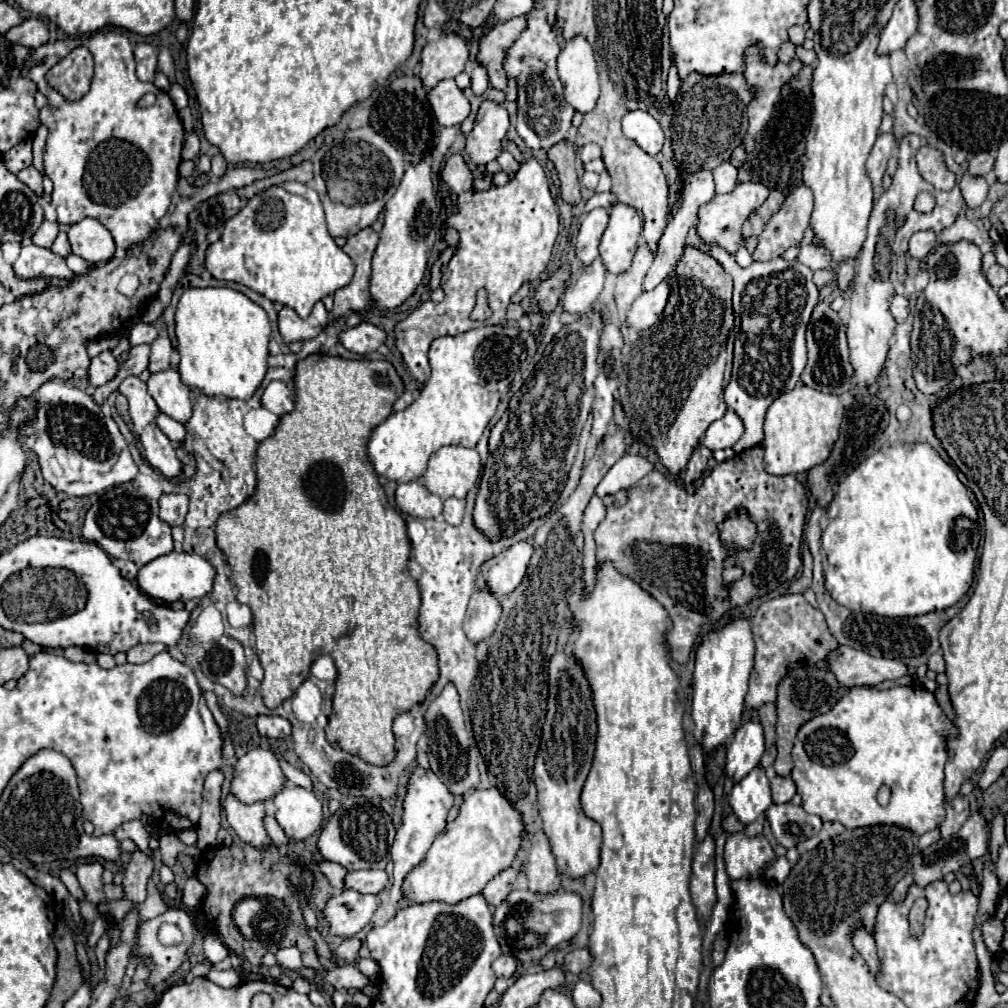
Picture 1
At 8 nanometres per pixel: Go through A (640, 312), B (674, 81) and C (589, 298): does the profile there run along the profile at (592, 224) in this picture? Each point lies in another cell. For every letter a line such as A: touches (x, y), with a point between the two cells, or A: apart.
A: apart
B: apart
C: touches (589, 263)

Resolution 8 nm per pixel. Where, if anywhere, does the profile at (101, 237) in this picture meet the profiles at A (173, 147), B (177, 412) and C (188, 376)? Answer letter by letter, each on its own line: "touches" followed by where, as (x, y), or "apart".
A: touches (103, 226)
B: apart
C: apart

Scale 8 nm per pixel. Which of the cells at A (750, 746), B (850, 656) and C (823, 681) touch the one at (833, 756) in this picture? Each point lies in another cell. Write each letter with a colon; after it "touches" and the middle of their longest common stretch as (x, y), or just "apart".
A: apart
B: touches (862, 685)
C: touches (806, 722)

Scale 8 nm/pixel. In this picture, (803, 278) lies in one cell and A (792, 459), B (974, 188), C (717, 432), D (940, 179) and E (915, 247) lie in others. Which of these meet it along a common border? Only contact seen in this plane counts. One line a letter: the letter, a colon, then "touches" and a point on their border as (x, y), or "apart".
A: touches (769, 406)
B: apart
C: touches (741, 422)
D: apart
E: apart

